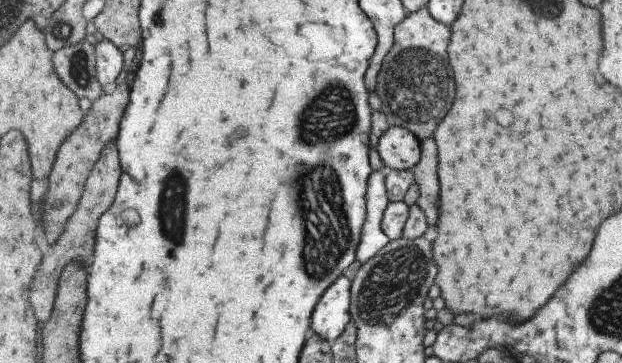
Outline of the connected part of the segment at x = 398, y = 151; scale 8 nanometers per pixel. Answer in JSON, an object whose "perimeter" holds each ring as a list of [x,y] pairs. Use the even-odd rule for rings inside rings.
{"perimeter":[[[391,125],[379,138],[380,158],[388,170],[413,170],[421,161],[421,142],[409,128]]]}

